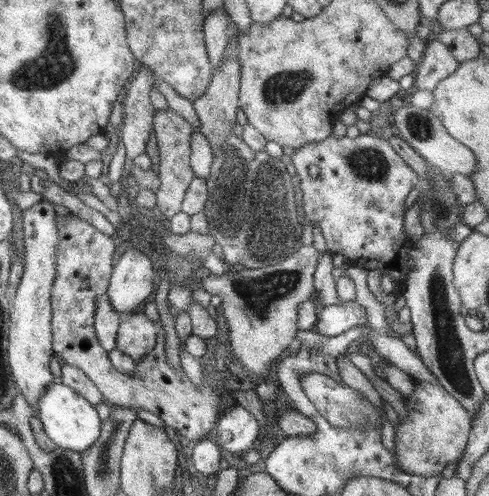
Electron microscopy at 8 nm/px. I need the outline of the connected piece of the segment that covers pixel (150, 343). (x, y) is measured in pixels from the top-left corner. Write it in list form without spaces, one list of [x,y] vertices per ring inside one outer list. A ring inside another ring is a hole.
[[[143,312],[133,313],[128,320],[119,323],[115,349],[138,362],[154,348],[158,327],[158,323]]]

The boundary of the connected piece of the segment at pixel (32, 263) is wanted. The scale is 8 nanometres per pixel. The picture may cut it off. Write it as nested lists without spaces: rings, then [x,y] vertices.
[[[41,200],[33,204],[28,210],[22,213],[22,230],[24,230],[24,266],[23,275],[14,298],[10,300],[13,310],[9,313],[9,347],[8,364],[12,373],[12,378],[17,384],[20,393],[28,401],[28,404],[35,410],[37,416],[37,404],[40,396],[44,394],[44,389],[54,383],[54,375],[49,367],[49,362],[53,354],[53,334],[51,327],[51,290],[55,277],[56,249],[59,241],[59,232],[56,228],[53,203],[48,200]]]

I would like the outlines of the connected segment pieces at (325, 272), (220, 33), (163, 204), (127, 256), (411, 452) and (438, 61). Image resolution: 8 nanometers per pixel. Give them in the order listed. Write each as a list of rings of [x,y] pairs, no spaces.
[[[329,250],[319,255],[313,278],[314,296],[317,298],[317,304],[324,307],[341,303],[337,293],[337,282],[332,277],[333,256],[334,253],[330,253]]]
[[[222,8],[210,12],[203,20],[204,48],[212,68],[222,63],[226,41],[228,41],[228,22]]]
[[[160,110],[154,116],[154,134],[156,134],[160,156],[158,178],[161,180],[155,197],[157,198],[157,207],[164,213],[166,220],[181,211],[182,201],[194,177],[193,169],[189,163],[193,130],[192,126],[182,116],[178,116],[172,110]]]
[[[129,246],[125,251],[126,252],[120,256],[118,264],[112,269],[109,287],[106,292],[110,299],[110,304],[119,314],[121,312],[132,313],[136,311],[144,303],[146,298],[148,298],[152,292],[155,292],[153,278],[156,274],[151,260],[136,247]]]
[[[414,381],[414,392],[403,395],[408,415],[399,417],[395,428],[395,450],[399,471],[440,480],[449,462],[463,456],[473,417],[440,385]]]
[[[436,40],[423,51],[422,61],[414,70],[415,88],[433,91],[440,80],[450,76],[459,67],[450,50]]]

